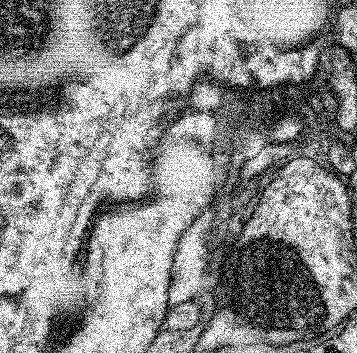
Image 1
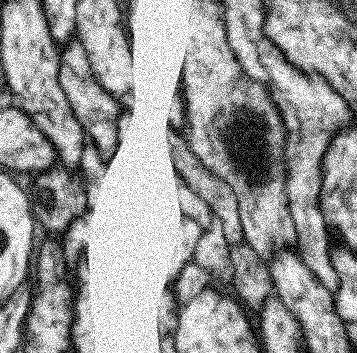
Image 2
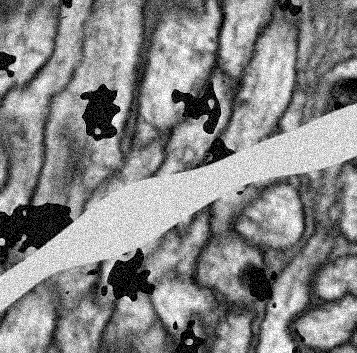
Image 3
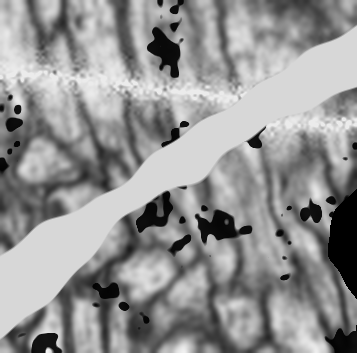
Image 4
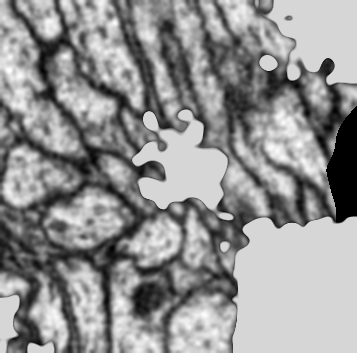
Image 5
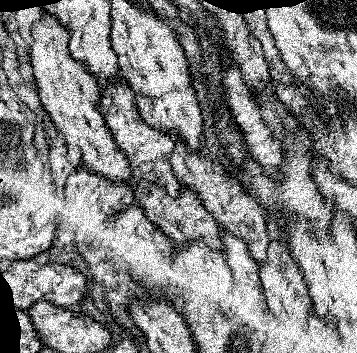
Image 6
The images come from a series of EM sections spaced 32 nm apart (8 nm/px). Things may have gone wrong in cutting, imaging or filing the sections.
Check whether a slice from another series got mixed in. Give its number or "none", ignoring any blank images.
1

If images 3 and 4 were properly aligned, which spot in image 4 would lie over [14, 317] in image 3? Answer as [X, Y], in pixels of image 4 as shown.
[311, 324]

